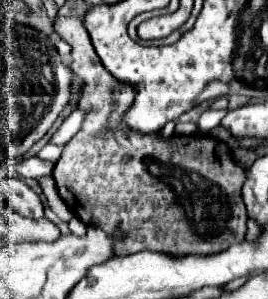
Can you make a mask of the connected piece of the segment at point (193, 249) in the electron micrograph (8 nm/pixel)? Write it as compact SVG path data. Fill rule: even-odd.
M55 17L51 21L53 25L53 31L63 39L67 41L73 49L73 63L71 63L71 69L85 81L85 91L83 91L83 97L79 101L79 107L81 109L87 109L89 115L81 127L81 131L65 145L65 151L61 155L61 159L55 163L55 169L53 169L53 179L55 179L55 185L57 185L57 191L61 195L61 199L65 201L65 205L73 211L75 217L79 217L85 225L89 227L97 227L97 229L103 229L107 235L115 235L115 231L121 231L123 233L123 239L119 239L113 247L115 255L131 255L131 253L137 253L137 251L157 251L157 253L165 253L165 255L171 255L171 257L185 257L185 255L201 255L201 257L207 257L207 255L217 255L219 251L225 251L227 247L235 245L235 243L241 243L245 239L245 231L247 231L247 213L245 213L245 207L243 207L243 199L241 199L241 187L247 179L243 167L239 163L233 161L233 157L229 155L229 149L223 141L217 141L213 137L205 137L205 135L189 135L189 137L169 137L167 141L159 141L157 133L155 135L135 135L133 131L127 131L123 125L121 125L121 115L125 113L125 109L131 105L133 101L133 95L135 95L135 87L131 83L123 83L119 81L117 77L113 77L101 63L99 63L99 57L95 55L95 49L91 47L91 39L83 27L83 21L77 19L77 17Z

